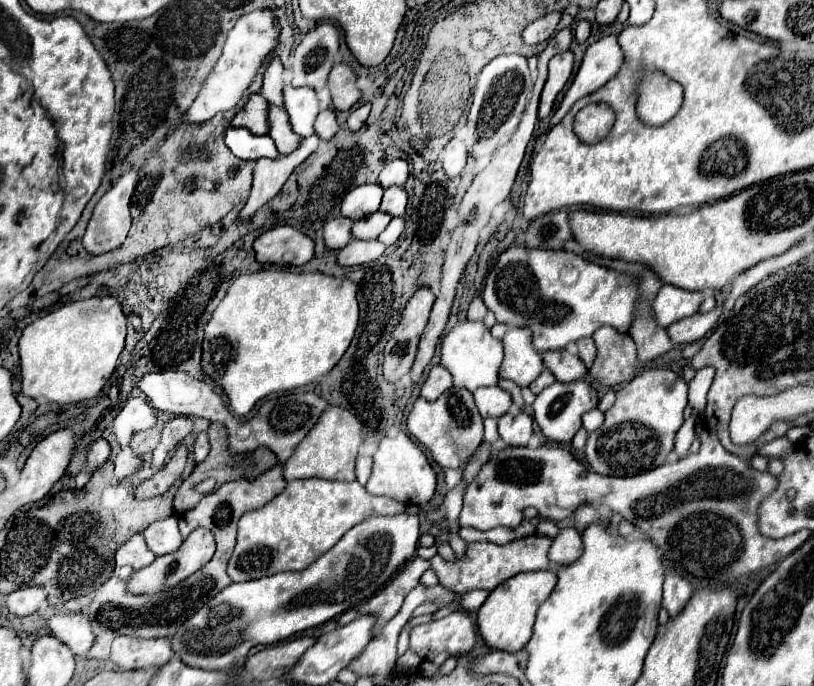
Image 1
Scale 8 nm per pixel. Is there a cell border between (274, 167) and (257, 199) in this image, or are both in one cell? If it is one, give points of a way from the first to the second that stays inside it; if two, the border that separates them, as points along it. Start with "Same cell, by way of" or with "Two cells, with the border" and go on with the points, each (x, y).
Same cell, by way of (258, 199)

